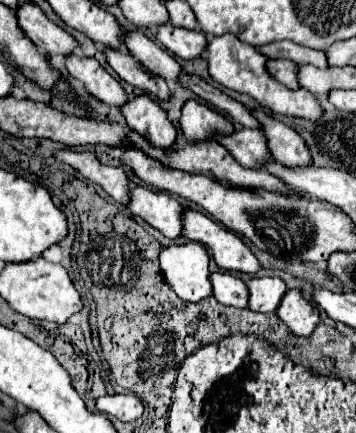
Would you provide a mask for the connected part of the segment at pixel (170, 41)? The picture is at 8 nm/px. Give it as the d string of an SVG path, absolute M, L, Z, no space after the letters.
M171 24L159 26L157 40L175 56L183 60L195 60L201 58L201 54L207 48L207 38L201 30L185 30Z

